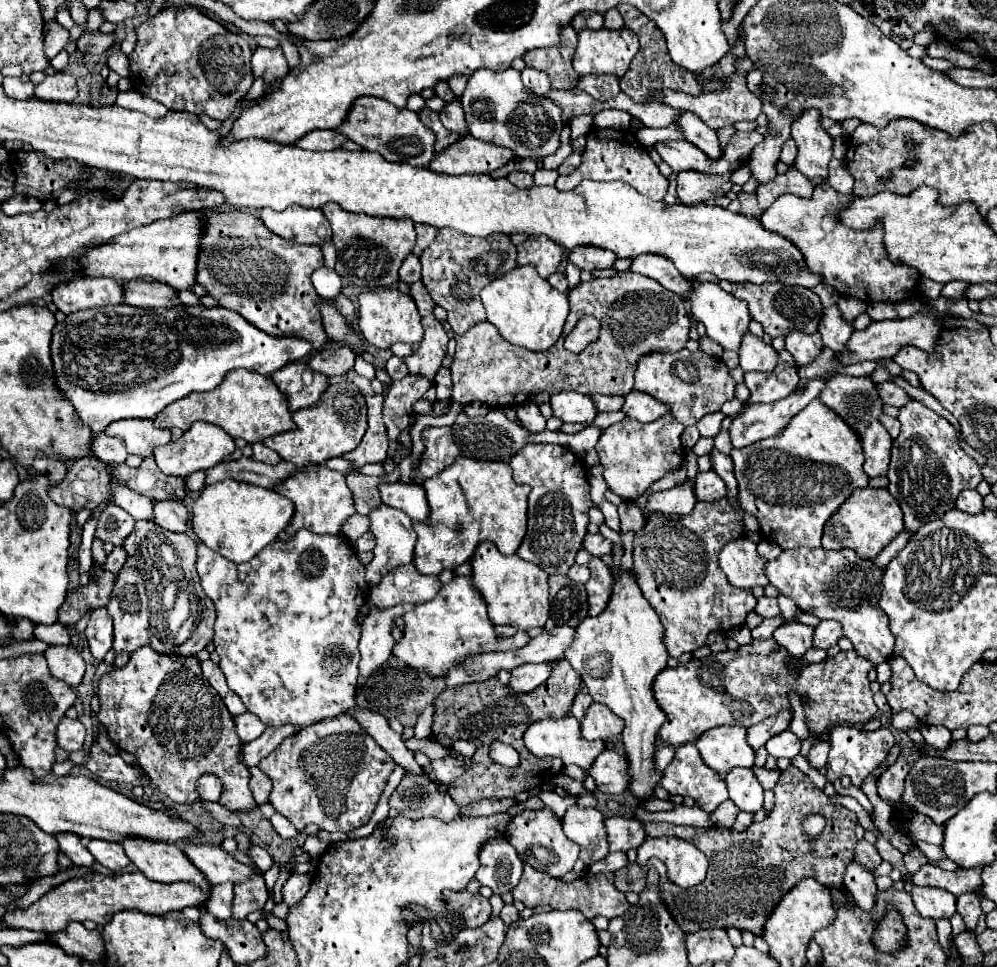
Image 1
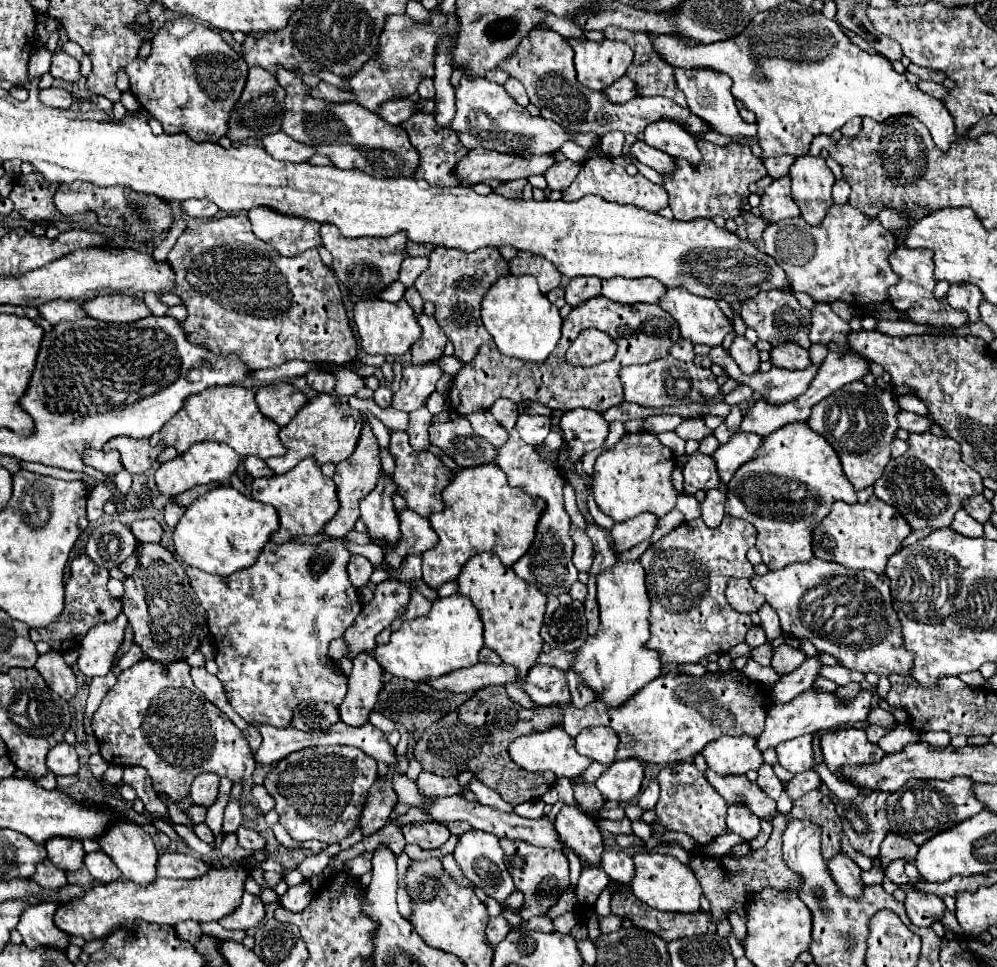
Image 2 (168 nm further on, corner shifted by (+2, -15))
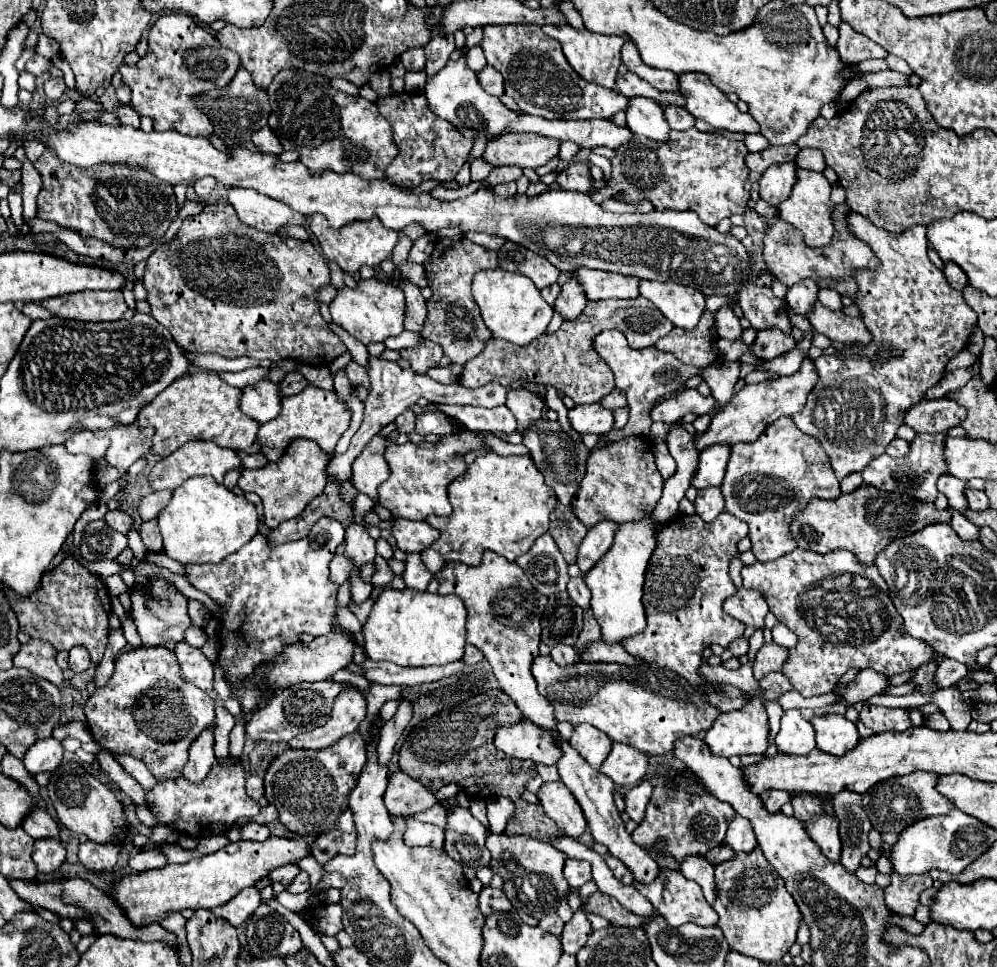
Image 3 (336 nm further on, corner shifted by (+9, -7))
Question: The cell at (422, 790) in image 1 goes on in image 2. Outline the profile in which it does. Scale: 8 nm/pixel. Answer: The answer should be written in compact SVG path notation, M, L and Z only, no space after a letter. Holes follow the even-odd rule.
M436 821L406 823L406 825L400 825L400 829L402 829L402 835L404 835L406 843L416 843L422 849L440 847L450 837L448 827L442 825L442 823L436 823Z

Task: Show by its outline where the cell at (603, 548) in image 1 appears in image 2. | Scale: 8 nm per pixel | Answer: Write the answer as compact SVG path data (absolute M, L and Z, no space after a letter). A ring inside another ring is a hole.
M572 525L574 531L574 565L578 571L590 571L590 565L594 561L594 545L590 543L590 537L582 533L578 527Z

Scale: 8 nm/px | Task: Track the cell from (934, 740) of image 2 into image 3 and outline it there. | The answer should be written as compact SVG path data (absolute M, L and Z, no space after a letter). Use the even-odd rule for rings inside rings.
M935 713L935 715L927 715L925 717L925 725L935 729L935 731L949 731L949 721L943 717L943 713Z

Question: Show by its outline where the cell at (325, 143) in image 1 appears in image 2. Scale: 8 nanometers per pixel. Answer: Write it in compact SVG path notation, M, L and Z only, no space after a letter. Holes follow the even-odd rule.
M284 131L266 135L264 149L278 161L292 161L292 163L306 163L316 153L310 145L304 145L292 137L288 137Z

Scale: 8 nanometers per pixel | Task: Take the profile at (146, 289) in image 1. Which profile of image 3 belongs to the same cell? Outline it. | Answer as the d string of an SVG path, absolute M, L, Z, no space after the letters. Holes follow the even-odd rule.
M121 289L59 295L43 299L41 307L45 307L55 317L75 321L117 321L127 311Z

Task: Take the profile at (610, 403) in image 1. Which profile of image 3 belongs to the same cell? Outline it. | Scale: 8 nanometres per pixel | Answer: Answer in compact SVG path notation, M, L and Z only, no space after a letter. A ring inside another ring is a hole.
M613 389L609 395L605 395L605 397L601 399L601 405L603 405L605 409L609 409L609 411L615 411L615 409L619 409L619 407L625 407L625 405L627 405L625 393L623 393L621 389Z

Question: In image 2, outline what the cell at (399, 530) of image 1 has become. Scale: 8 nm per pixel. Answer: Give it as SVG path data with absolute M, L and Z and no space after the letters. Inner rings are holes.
M382 473L378 485L360 503L360 513L362 521L366 523L368 537L372 539L372 543L384 547L396 547L402 537L398 517L390 499L392 493L396 493L394 481Z

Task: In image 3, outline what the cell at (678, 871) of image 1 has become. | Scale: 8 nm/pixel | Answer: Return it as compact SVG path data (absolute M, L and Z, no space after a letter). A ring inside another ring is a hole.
M663 869L659 873L659 879L655 879L655 883L649 883L649 885L643 885L643 887L639 887L639 883L635 883L635 887L641 895L645 895L653 903L653 907L667 919L667 923L671 927L679 927L683 923L695 923L695 925L701 925L701 927L711 927L711 925L717 925L717 921L719 921L719 915L705 901L701 887L695 881L685 879L679 871Z

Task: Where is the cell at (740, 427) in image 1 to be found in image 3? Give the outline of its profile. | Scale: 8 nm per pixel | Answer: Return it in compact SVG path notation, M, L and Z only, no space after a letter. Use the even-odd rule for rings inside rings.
M707 447L699 453L699 465L691 479L691 485L701 491L707 487L719 487L725 475L729 447Z

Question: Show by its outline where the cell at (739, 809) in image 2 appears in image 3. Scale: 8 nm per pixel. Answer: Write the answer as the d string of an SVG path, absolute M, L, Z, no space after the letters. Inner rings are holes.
M737 815L729 823L729 829L727 829L727 835L725 835L725 845L729 845L735 853L755 851L757 839L755 839L755 833L751 831L751 823L747 823L747 819Z

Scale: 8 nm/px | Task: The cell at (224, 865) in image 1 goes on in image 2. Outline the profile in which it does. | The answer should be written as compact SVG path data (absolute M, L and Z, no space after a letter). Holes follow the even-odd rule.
M164 853L158 861L158 875L170 879L198 879L210 871L202 859L182 853Z

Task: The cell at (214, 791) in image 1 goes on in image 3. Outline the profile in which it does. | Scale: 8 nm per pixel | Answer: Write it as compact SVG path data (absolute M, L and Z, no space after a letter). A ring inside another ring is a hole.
M203 729L199 737L189 747L189 761L183 767L183 775L191 779L191 783L199 783L207 777L211 763L215 761L213 753L213 729Z

